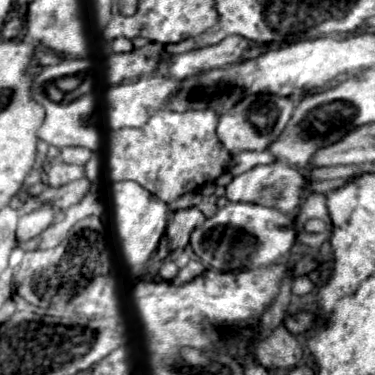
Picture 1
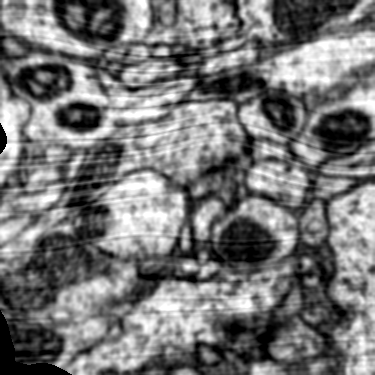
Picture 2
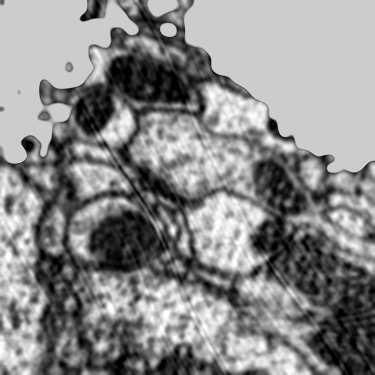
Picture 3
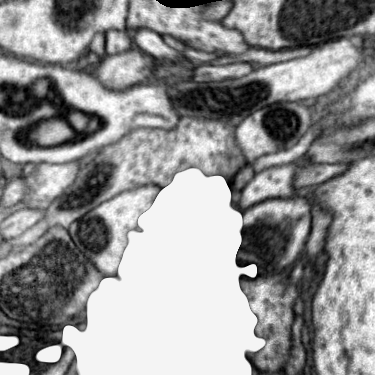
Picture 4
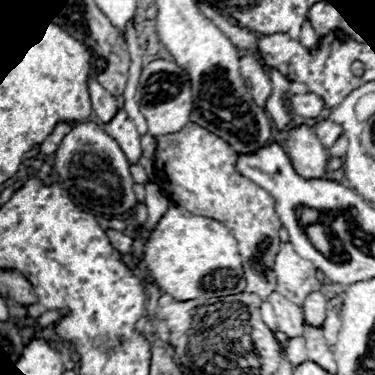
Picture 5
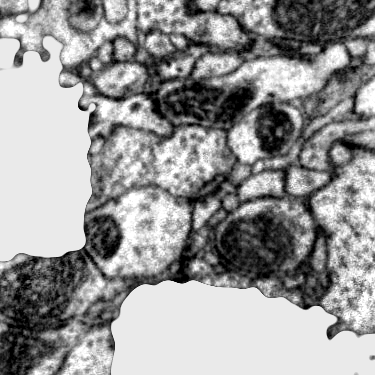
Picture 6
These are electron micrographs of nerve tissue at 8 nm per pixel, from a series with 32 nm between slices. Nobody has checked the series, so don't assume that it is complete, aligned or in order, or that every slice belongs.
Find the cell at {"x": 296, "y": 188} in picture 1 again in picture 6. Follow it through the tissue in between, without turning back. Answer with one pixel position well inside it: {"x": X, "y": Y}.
{"x": 271, "y": 183}

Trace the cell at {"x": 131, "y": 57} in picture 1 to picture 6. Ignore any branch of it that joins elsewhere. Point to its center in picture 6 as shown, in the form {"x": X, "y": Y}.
{"x": 114, "y": 81}

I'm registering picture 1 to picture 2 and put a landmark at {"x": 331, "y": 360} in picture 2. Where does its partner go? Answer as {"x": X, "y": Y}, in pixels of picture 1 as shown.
{"x": 306, "y": 370}

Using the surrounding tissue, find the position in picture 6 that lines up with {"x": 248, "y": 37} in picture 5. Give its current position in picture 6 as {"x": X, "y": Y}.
{"x": 256, "y": 42}

